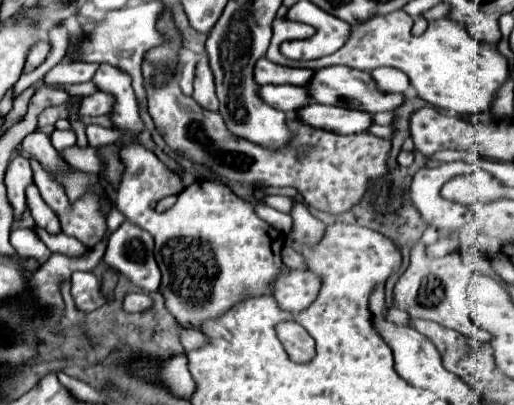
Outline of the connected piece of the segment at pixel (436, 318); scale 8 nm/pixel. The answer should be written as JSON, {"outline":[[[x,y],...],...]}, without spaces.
{"outline":[[[415,242],[411,248],[409,268],[399,276],[395,290],[393,290],[395,306],[405,310],[411,318],[431,320],[445,328],[453,328],[473,340],[489,342],[493,336],[487,330],[475,326],[469,316],[463,316],[463,298],[467,294],[467,284],[473,272],[475,272],[475,266],[469,260],[465,260],[459,252],[433,258],[427,254],[423,242]]]}

